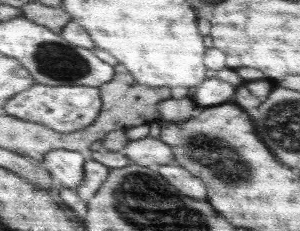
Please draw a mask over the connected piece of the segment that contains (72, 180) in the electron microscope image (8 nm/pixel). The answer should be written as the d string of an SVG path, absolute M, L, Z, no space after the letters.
M52 150L42 163L58 187L76 189L84 179L84 157L79 151Z

